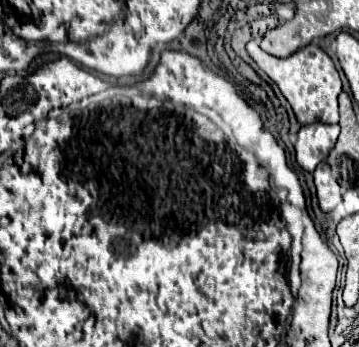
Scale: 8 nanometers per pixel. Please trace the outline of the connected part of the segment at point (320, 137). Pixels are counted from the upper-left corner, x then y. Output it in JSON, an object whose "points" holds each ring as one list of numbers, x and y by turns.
{"points":[[311,123,303,125,295,143,295,159,305,171,315,171,315,167,327,159,339,137,339,125]]}

